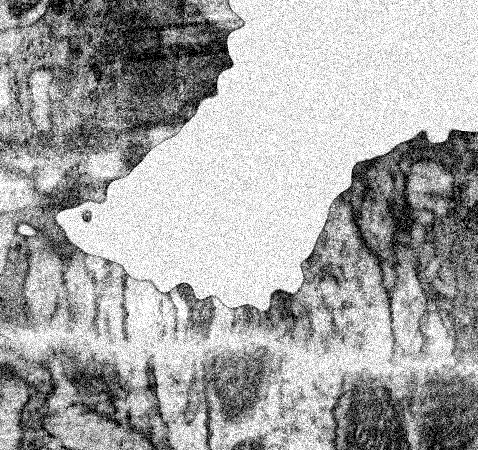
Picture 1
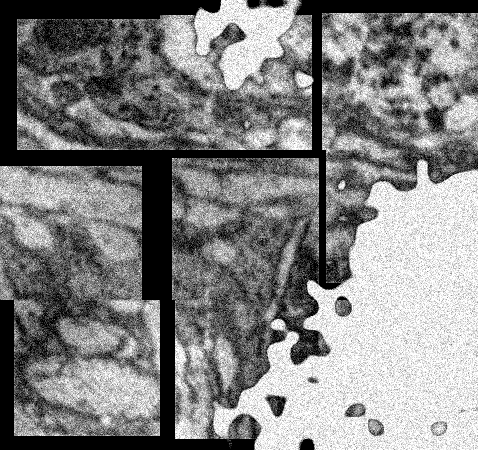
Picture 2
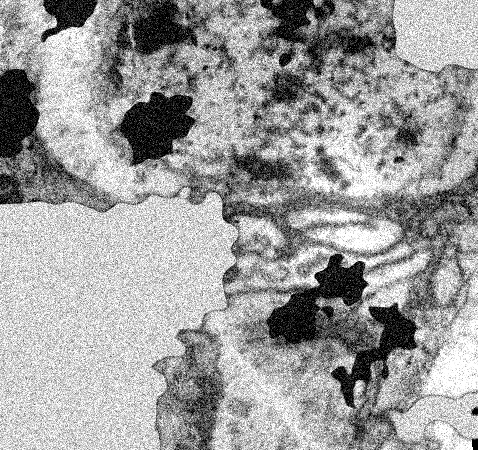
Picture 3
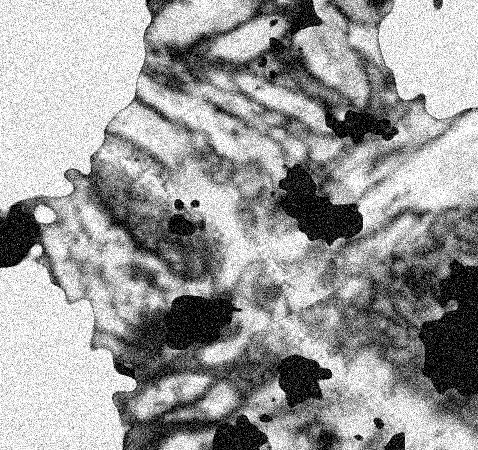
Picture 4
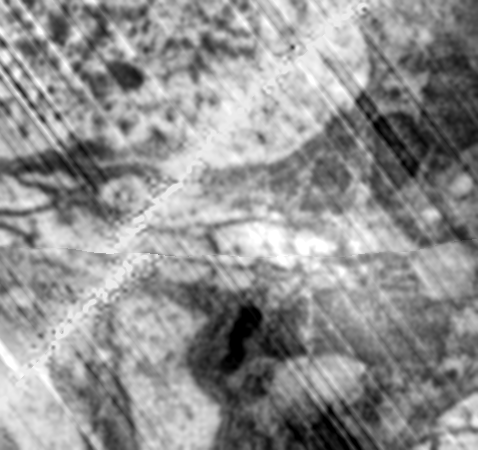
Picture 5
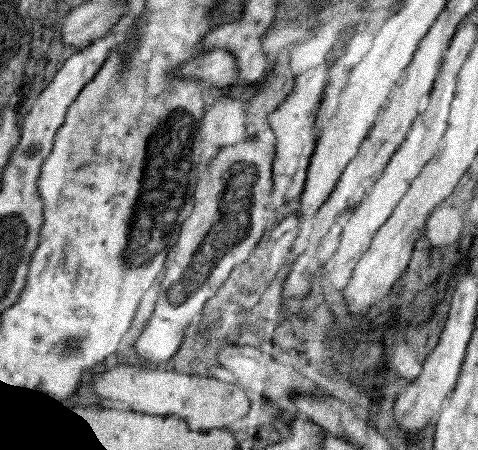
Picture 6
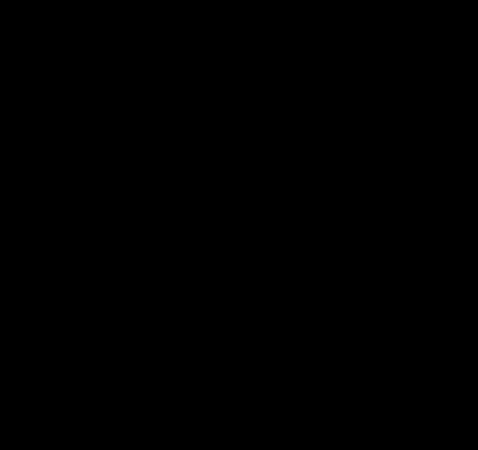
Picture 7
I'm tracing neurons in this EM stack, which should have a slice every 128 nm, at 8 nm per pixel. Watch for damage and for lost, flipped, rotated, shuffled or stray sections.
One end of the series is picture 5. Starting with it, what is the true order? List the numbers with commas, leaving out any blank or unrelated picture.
5, 3, 2, 4, 1, 6

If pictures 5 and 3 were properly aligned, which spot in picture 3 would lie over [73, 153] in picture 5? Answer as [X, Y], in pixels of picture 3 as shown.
[319, 198]

